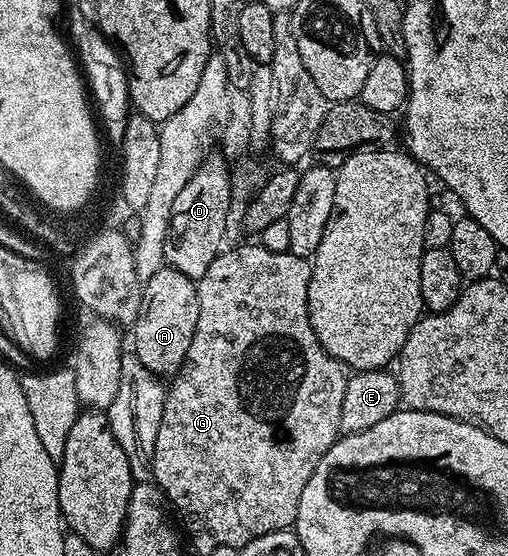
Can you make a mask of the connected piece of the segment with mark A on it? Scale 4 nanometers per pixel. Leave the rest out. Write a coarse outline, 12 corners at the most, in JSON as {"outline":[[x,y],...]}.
{"outline":[[166,265],[145,280],[135,358],[175,376],[197,325],[196,283]]}

